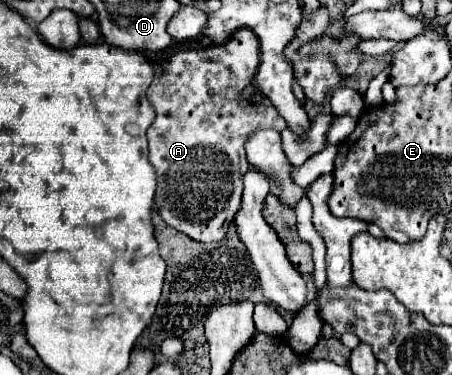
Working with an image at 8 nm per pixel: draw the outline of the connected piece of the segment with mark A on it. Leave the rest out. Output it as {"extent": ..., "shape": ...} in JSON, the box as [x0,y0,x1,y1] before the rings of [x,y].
{"extent":[146,30,286,242],"shape":[[[240,30],[226,44],[198,48],[206,52],[182,50],[168,60],[164,72],[156,74],[146,96],[156,112],[154,124],[148,128],[148,160],[156,170],[158,188],[156,204],[166,224],[184,232],[198,242],[220,242],[226,236],[228,224],[240,208],[242,178],[250,164],[246,162],[246,142],[250,134],[266,128],[282,132],[286,128],[284,118],[276,108],[262,98],[254,86],[254,74],[258,64],[258,40],[254,32]]]}

